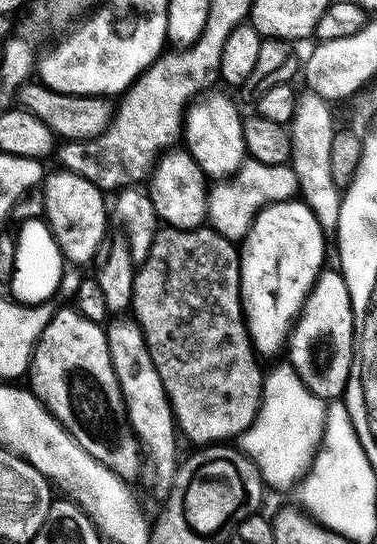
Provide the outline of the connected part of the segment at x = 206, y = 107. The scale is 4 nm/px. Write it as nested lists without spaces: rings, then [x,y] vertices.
[[[214,95],[196,102],[188,110],[185,124],[185,147],[197,161],[197,165],[201,165],[208,180],[227,181],[249,159],[243,132],[244,116],[239,115],[233,100],[226,99],[223,95]]]

